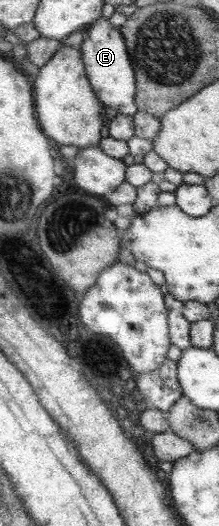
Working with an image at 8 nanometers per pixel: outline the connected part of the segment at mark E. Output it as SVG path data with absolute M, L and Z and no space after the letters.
M99 18L86 26L83 33L81 50L83 51L84 67L96 97L98 97L100 104L104 105L104 108L114 109L116 114L131 117L134 112L137 112L134 103L134 70L130 65L122 33L118 29L112 28L108 20L100 21Z

